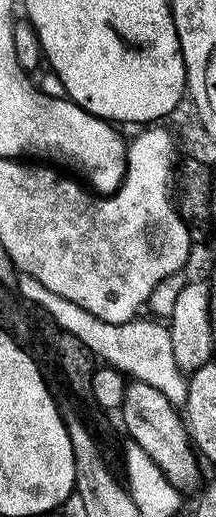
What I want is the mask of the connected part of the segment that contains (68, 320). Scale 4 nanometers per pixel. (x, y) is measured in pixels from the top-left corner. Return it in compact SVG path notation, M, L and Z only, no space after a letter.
M29 274L19 275L19 290L26 301L33 302L33 307L50 312L57 320L63 333L78 336L78 340L82 340L86 344L86 348L90 348L90 352L94 352L101 363L112 366L125 376L131 376L135 381L150 384L150 388L158 388L158 392L162 392L162 396L166 396L166 400L170 400L173 406L183 407L188 391L188 380L186 375L178 368L178 364L174 364L170 332L163 321L151 322L150 319L144 318L145 316L137 316L131 322L123 322L122 324L110 324L106 320L98 320L94 316L90 316L90 312L86 312L86 308L78 308L78 304L66 300L66 296L58 296L54 292L50 292L45 286L38 284L38 280L34 280L34 276Z

